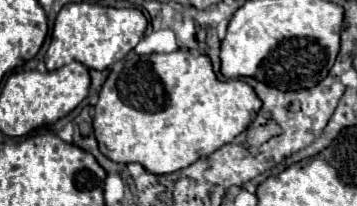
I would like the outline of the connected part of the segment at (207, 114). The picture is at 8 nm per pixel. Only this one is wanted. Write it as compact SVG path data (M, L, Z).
M178 49L166 55L136 55L132 51L124 57L122 71L118 75L112 71L108 81L102 85L100 101L94 107L94 135L100 151L108 159L116 163L136 161L142 163L150 173L166 175L180 171L200 157L208 157L222 145L234 141L234 137L246 131L246 127L256 119L260 107L262 101L246 81L220 81L208 55L194 55L188 49Z

